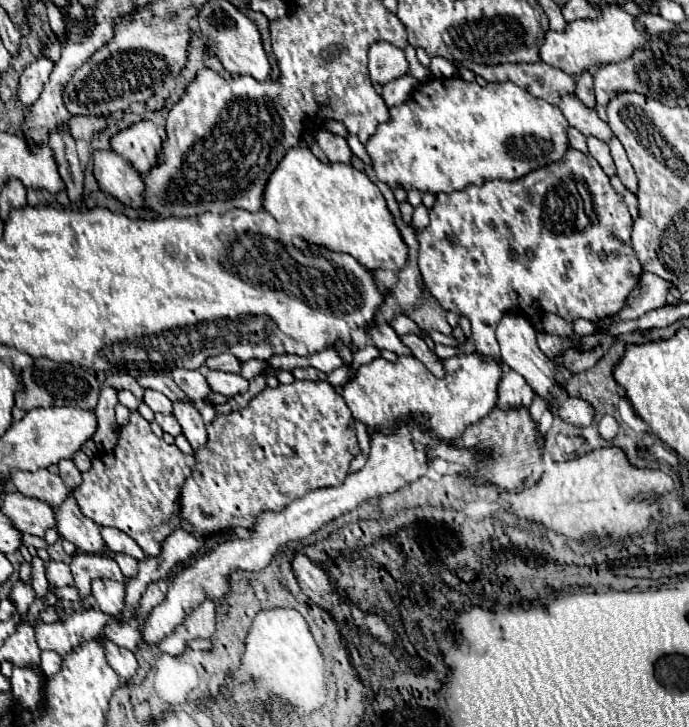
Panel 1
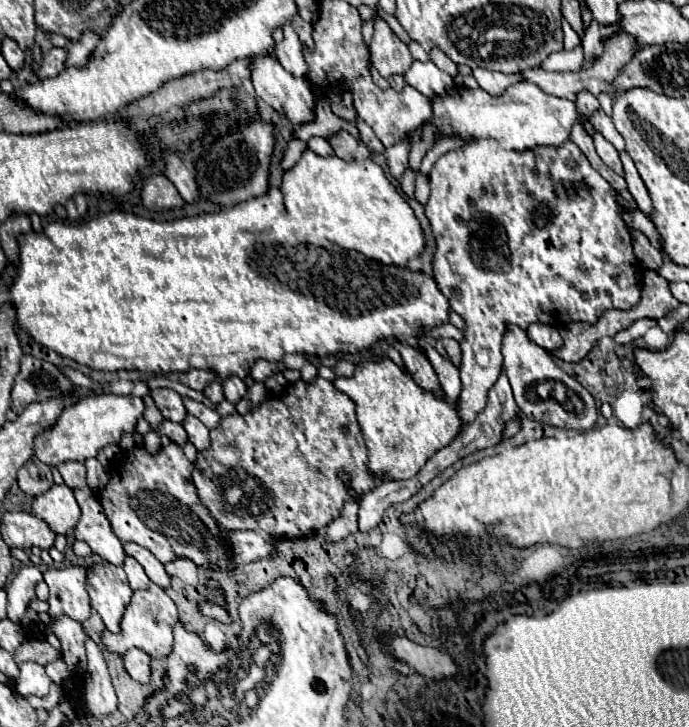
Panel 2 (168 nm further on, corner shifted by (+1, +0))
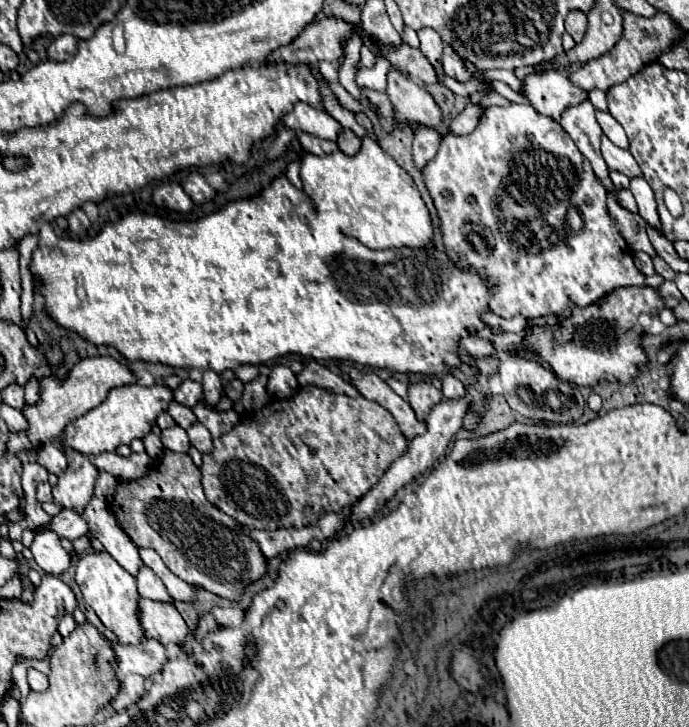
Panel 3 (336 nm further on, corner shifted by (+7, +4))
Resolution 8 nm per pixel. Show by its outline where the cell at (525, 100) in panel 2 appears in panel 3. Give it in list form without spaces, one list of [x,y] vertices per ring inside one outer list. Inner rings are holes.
[[[548,71],[548,75],[528,75],[524,79],[524,95],[542,115],[560,119],[566,107],[588,99],[588,91],[570,81],[564,71]]]

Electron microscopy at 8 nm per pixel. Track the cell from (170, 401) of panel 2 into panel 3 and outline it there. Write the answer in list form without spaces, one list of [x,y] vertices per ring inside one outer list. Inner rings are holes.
[[[172,401],[172,407],[168,407],[168,413],[176,419],[176,423],[178,423],[182,429],[188,429],[190,425],[194,425],[194,423],[198,421],[192,409],[188,409],[188,407],[180,407],[180,405],[174,403],[174,401]]]

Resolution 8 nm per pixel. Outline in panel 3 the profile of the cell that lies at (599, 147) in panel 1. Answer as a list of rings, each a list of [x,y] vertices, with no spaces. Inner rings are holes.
[[[606,135],[602,137],[602,157],[604,157],[608,169],[620,171],[620,173],[624,173],[624,175],[630,177],[630,179],[642,175],[638,163],[636,163],[634,157],[630,155],[630,151],[616,147],[616,145],[606,137]]]

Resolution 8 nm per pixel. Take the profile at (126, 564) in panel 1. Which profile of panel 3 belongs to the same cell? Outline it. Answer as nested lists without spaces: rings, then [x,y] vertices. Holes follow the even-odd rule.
[[[150,567],[140,569],[140,573],[136,575],[136,583],[138,583],[138,591],[142,597],[148,597],[160,603],[172,603],[172,597],[168,595],[162,579]]]

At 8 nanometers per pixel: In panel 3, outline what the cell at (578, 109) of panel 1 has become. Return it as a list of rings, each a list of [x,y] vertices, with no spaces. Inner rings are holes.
[[[596,111],[596,119],[604,131],[604,135],[618,147],[622,149],[628,149],[628,137],[626,137],[626,131],[622,129],[622,125],[610,115],[610,113],[604,113],[604,111]]]

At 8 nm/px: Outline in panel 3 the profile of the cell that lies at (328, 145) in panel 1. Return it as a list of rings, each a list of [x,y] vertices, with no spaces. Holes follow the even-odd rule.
[[[342,129],[342,133],[338,135],[338,147],[346,155],[356,155],[360,151],[360,145],[360,137],[354,135],[354,131],[350,129]]]

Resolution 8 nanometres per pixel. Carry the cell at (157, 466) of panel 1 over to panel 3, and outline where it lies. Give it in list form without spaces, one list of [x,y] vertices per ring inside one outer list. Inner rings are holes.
[[[166,449],[164,459],[148,475],[136,481],[118,483],[112,509],[120,527],[136,547],[154,549],[174,575],[194,587],[212,591],[218,597],[238,601],[242,591],[266,573],[266,557],[262,555],[258,543],[250,539],[248,531],[236,519],[214,507],[206,499],[200,481],[200,469],[194,465],[188,453],[174,453]]]

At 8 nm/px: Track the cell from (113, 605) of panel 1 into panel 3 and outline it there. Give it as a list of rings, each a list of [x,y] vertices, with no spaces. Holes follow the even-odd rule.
[[[106,551],[104,553],[86,553],[78,559],[76,565],[76,583],[84,595],[84,601],[94,609],[100,621],[120,639],[120,643],[140,643],[144,639],[144,631],[140,627],[140,611],[138,611],[138,589],[136,579],[122,569]]]

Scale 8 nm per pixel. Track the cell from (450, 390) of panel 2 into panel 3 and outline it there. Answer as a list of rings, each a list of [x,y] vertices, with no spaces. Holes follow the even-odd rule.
[[[450,373],[444,375],[444,379],[442,379],[442,395],[446,399],[460,399],[460,397],[464,397],[464,393],[466,393],[464,385],[454,375],[450,375]]]

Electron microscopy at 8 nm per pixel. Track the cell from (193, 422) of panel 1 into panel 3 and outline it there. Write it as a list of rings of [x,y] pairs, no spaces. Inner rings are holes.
[[[194,423],[192,427],[186,429],[188,437],[190,437],[190,443],[200,451],[200,453],[212,453],[214,445],[212,445],[212,435],[208,433],[208,429],[200,423]]]

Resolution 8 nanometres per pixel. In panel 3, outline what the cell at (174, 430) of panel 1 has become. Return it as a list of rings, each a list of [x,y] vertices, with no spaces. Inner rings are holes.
[[[178,425],[162,431],[162,443],[166,449],[176,451],[176,453],[188,453],[188,449],[190,449],[190,439],[188,439],[186,431]]]

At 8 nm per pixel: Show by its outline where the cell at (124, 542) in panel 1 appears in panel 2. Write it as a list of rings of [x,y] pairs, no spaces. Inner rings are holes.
[[[124,543],[124,551],[126,551],[126,555],[134,557],[144,567],[150,581],[154,581],[156,585],[160,585],[164,589],[170,585],[170,575],[164,571],[164,565],[148,549],[144,549],[136,543]]]

